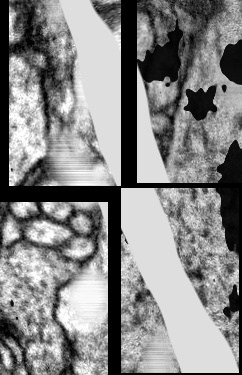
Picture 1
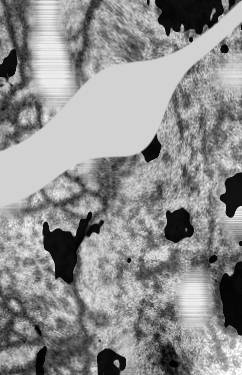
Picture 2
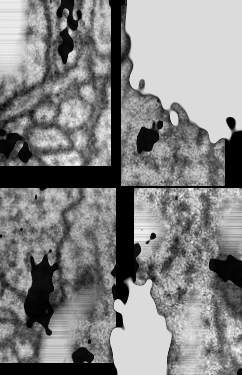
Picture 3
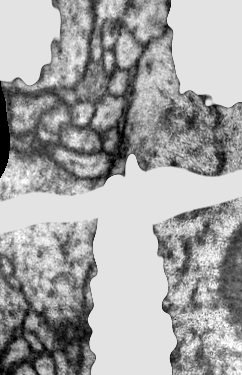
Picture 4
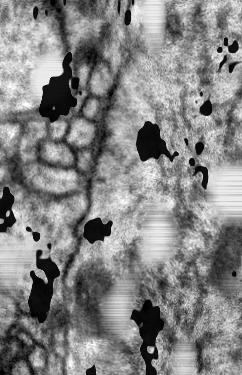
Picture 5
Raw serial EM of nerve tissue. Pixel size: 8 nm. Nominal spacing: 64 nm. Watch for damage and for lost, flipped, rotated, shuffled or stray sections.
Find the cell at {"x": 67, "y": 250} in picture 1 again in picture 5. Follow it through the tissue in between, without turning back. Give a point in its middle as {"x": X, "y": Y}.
{"x": 58, "y": 182}

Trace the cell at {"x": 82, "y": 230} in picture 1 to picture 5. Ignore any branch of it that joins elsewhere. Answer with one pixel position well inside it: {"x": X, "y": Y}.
{"x": 84, "y": 158}

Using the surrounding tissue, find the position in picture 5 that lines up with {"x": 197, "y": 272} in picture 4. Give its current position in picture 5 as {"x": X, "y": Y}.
{"x": 185, "y": 255}

